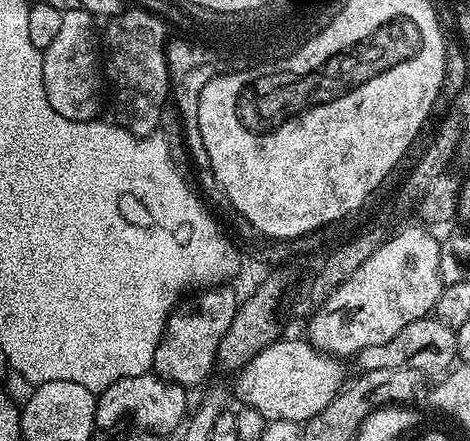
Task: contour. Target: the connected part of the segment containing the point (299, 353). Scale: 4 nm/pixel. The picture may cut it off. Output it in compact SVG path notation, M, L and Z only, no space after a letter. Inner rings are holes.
M278 338L255 354L251 362L236 373L237 396L247 408L259 410L268 421L310 420L337 397L346 383L345 368L340 359L327 352L320 352L308 339L285 340Z

